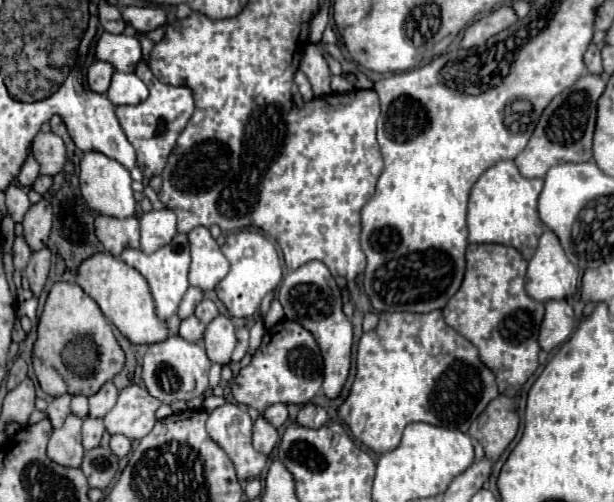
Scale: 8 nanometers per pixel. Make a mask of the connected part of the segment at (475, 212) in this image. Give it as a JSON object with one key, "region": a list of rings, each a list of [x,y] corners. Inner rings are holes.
{"region":[[[501,160],[481,174],[469,196],[469,242],[473,244],[505,244],[519,248],[529,260],[545,230],[537,214],[537,198],[543,190],[543,178],[525,178],[519,174],[513,160]]]}

